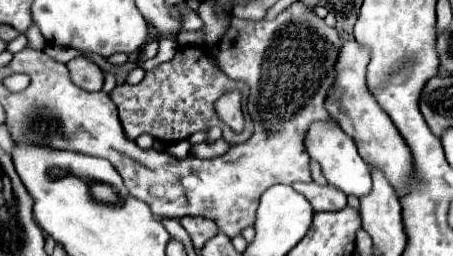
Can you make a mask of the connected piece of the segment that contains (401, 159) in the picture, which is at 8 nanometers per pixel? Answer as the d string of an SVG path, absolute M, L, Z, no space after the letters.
M344 41L338 53L336 61L336 73L338 73L338 83L334 83L332 91L326 95L324 107L326 111L338 121L338 125L348 133L356 145L360 157L372 165L384 171L386 179L392 183L396 193L404 193L406 183L410 181L412 173L412 157L410 149L406 147L404 139L396 131L394 123L388 119L388 115L380 109L376 99L368 95L366 89L366 65L368 65L368 49L360 47L356 41Z

